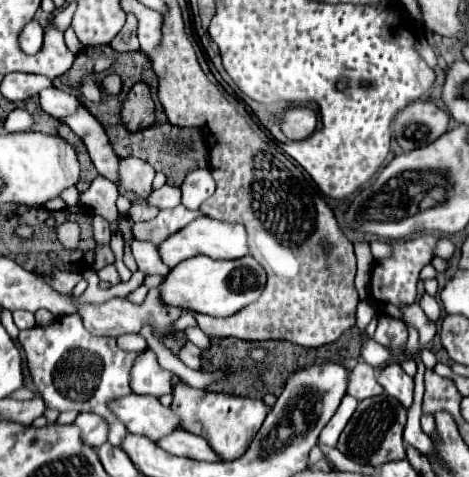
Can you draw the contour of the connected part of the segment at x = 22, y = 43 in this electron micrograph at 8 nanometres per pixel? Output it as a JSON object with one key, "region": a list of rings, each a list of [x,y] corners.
{"region":[[[33,19],[19,33],[19,47],[23,53],[27,53],[27,49],[37,53],[41,49],[41,45],[43,45],[43,27]]]}

